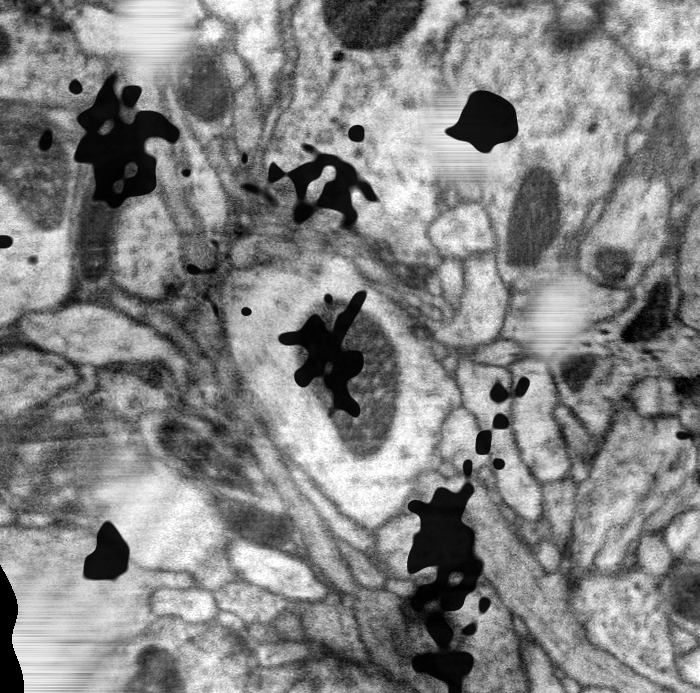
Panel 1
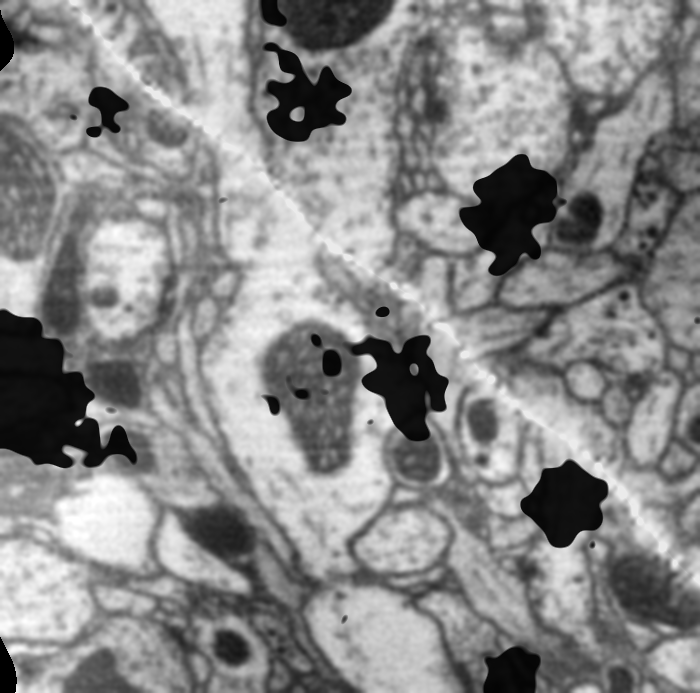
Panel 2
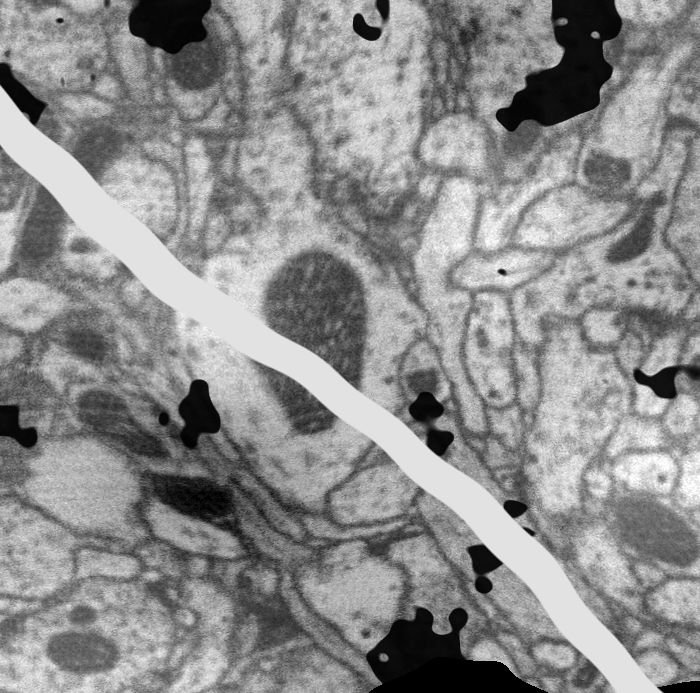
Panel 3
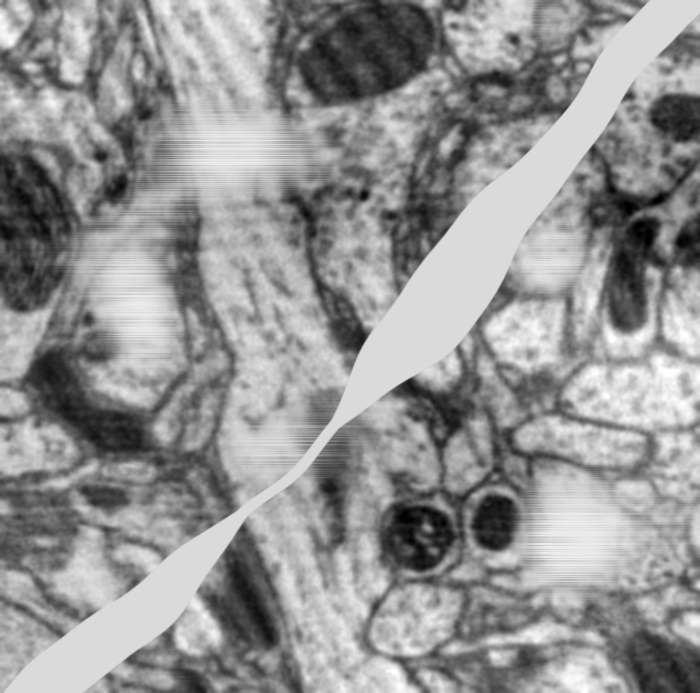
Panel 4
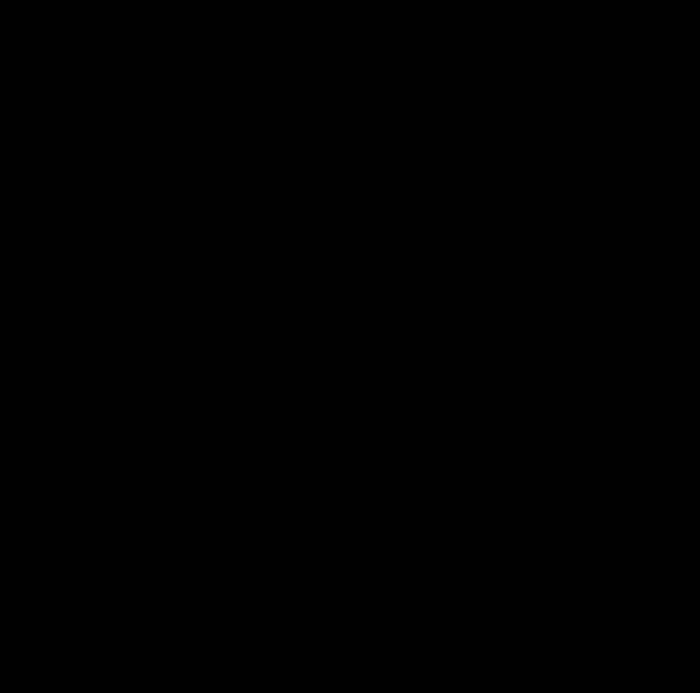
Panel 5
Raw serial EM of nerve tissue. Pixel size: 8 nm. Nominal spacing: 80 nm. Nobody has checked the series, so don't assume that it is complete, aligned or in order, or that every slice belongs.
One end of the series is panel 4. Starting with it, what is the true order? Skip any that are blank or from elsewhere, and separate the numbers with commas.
4, 2, 3, 1

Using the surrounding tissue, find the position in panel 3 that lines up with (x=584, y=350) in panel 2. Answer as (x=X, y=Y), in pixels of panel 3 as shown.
(x=607, y=283)

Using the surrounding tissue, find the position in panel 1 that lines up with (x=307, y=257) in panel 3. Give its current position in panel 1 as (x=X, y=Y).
(x=339, y=304)

